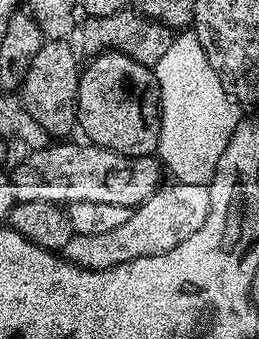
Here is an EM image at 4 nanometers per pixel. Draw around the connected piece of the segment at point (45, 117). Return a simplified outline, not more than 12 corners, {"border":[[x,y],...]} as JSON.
{"border":[[48,40],[18,89],[24,109],[64,138],[77,127],[81,65]]}

